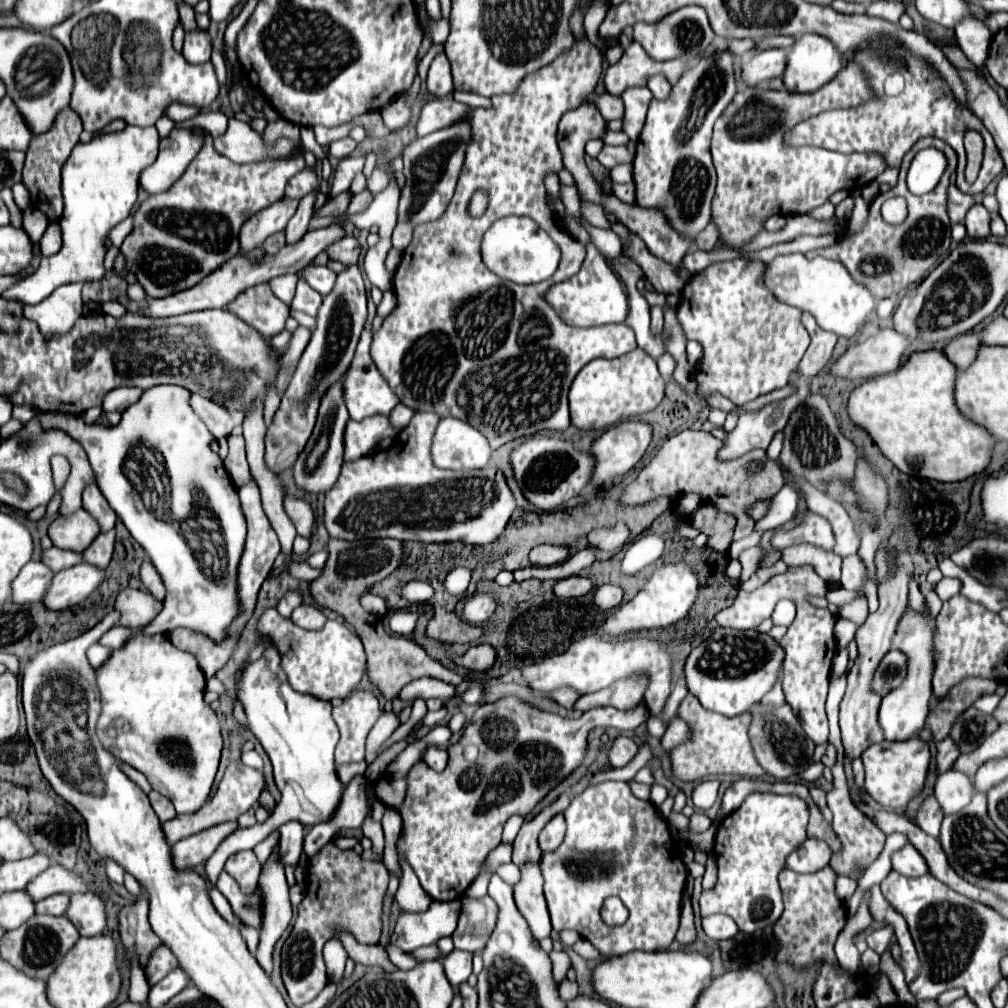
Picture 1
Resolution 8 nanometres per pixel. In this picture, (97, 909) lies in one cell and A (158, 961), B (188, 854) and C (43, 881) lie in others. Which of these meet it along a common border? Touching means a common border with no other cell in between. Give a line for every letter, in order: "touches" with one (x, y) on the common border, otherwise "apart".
A: apart
B: apart
C: touches (79, 891)

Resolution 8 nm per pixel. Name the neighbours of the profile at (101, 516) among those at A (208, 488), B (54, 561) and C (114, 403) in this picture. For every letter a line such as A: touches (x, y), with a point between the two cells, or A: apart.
A: touches (106, 500)
B: apart
C: apart

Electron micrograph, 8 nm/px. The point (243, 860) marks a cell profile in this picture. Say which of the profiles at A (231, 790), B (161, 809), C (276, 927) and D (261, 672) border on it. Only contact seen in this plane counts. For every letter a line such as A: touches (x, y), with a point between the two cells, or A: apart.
A: apart
B: apart
C: touches (258, 877)
D: touches (234, 853)

